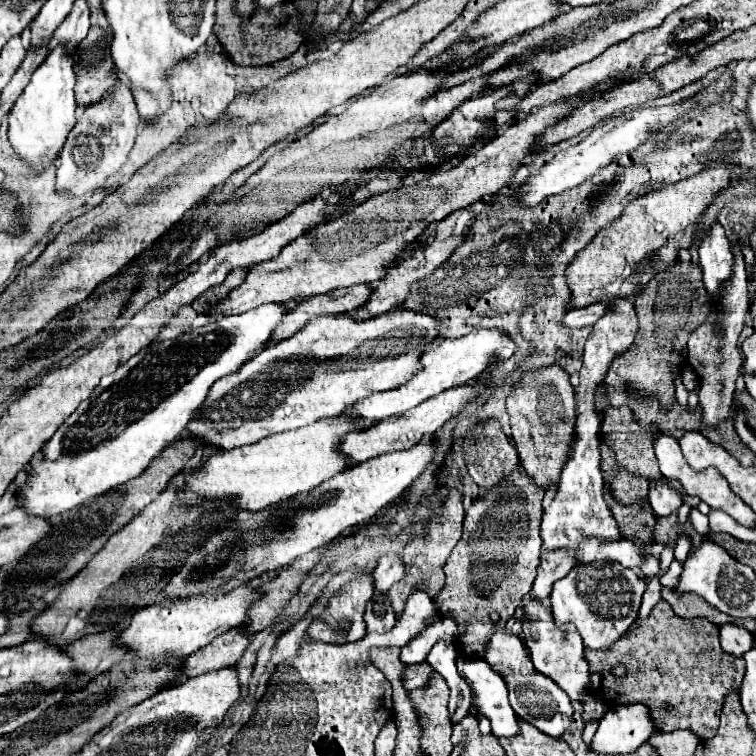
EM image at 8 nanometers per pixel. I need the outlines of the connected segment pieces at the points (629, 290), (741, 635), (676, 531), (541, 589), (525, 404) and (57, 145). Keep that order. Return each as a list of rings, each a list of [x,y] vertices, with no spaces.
[[[716,166],[680,180],[676,186],[654,190],[632,200],[624,212],[616,220],[608,222],[568,264],[566,282],[572,294],[568,308],[584,308],[602,300],[634,296],[656,272],[668,270],[668,266],[678,258],[678,250],[690,248],[696,218],[712,202],[712,194],[728,186],[730,178],[730,170]]]
[[[724,624],[724,626],[718,628],[718,632],[720,632],[720,646],[724,646],[724,652],[734,654],[738,658],[754,646],[752,634],[742,626]]]
[[[678,512],[670,514],[670,516],[662,516],[656,518],[656,526],[654,526],[654,540],[658,544],[668,544],[674,548],[676,540],[680,534],[686,534],[692,538],[692,546],[698,546],[702,542],[702,536],[696,536],[692,530],[692,524],[686,520],[684,524],[678,524]]]
[[[572,548],[544,550],[540,556],[538,576],[536,576],[534,586],[528,596],[536,598],[540,602],[548,602],[550,592],[552,592],[552,584],[558,578],[564,578],[564,574],[568,574],[570,568],[574,568],[574,564],[576,564],[576,550],[572,550]]]
[[[556,364],[524,374],[518,382],[514,382],[514,390],[506,398],[512,438],[522,466],[544,490],[548,490],[550,484],[558,486],[560,472],[568,460],[568,446],[572,440],[576,418],[574,406],[576,400],[570,376]]]
[[[58,44],[56,48],[52,48],[46,60],[36,68],[30,84],[24,88],[22,96],[18,98],[18,102],[10,112],[8,138],[14,150],[24,160],[32,162],[34,170],[42,170],[60,154],[68,138],[68,132],[76,124],[74,84],[76,84],[74,54],[68,50],[66,44]]]

